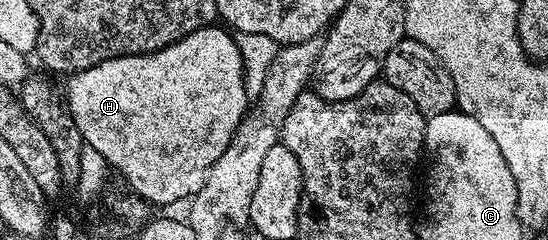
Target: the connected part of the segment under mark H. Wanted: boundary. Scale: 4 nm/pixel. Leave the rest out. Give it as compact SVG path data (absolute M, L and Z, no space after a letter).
M218 27L201 28L155 52L145 52L135 56L121 56L120 58L112 58L108 62L100 62L88 70L80 70L73 73L67 79L70 81L65 81L66 101L70 107L72 118L82 135L83 145L89 151L91 148L98 155L95 157L105 161L113 171L115 168L130 183L132 188L130 190L145 201L147 205L149 205L148 203L174 204L177 200L186 202L194 197L204 186L204 182L208 178L208 170L212 170L212 166L218 161L220 154L224 154L224 150L228 150L228 142L232 142L232 134L236 134L240 122L246 117L248 97L245 90L245 64L241 60L240 50L237 48L235 37L225 27L222 27L223 29Z

